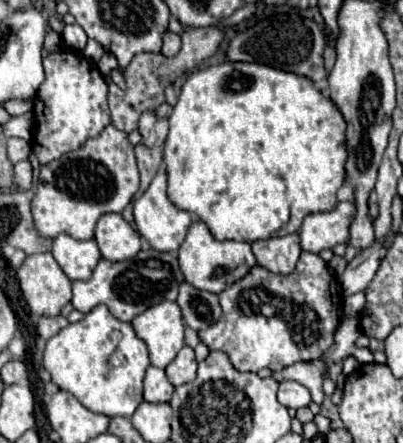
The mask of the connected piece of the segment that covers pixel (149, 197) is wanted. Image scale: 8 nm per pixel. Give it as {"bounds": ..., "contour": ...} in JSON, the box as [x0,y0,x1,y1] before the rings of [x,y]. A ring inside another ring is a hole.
{"bounds":[134,169,192,251],"contour":[[[160,169],[156,173],[156,177],[152,179],[150,187],[144,191],[144,195],[140,199],[134,201],[134,221],[136,221],[136,227],[138,227],[138,233],[148,239],[148,243],[158,249],[158,251],[176,251],[184,237],[186,237],[186,231],[192,223],[192,213],[188,211],[182,211],[178,209],[166,195],[166,185],[168,185],[168,175],[164,169]]]}

